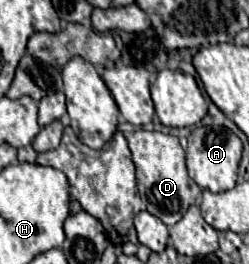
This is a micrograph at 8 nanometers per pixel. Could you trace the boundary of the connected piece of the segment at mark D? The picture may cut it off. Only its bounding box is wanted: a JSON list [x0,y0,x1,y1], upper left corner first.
[126,129,200,227]

